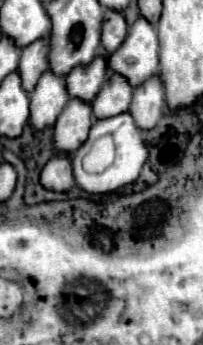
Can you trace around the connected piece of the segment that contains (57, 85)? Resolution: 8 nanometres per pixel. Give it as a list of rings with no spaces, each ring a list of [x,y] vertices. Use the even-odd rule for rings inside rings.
[[[46,71],[30,93],[30,123],[36,129],[52,127],[56,115],[64,109],[70,95],[66,89],[66,77]]]

